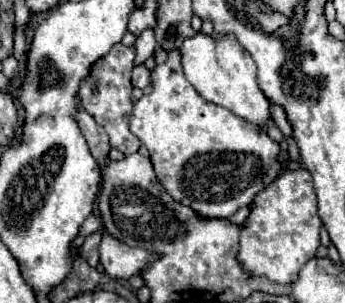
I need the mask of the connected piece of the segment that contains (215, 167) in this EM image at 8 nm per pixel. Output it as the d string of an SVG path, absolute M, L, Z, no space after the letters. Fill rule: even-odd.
M171 51L167 61L153 69L151 81L153 91L149 95L143 95L135 103L131 131L149 149L157 179L175 201L191 207L203 219L227 219L241 207L247 207L261 189L265 189L279 177L281 169L285 167L279 161L279 143L273 141L261 127L233 115L225 107L205 101L185 79L181 57L177 51Z

